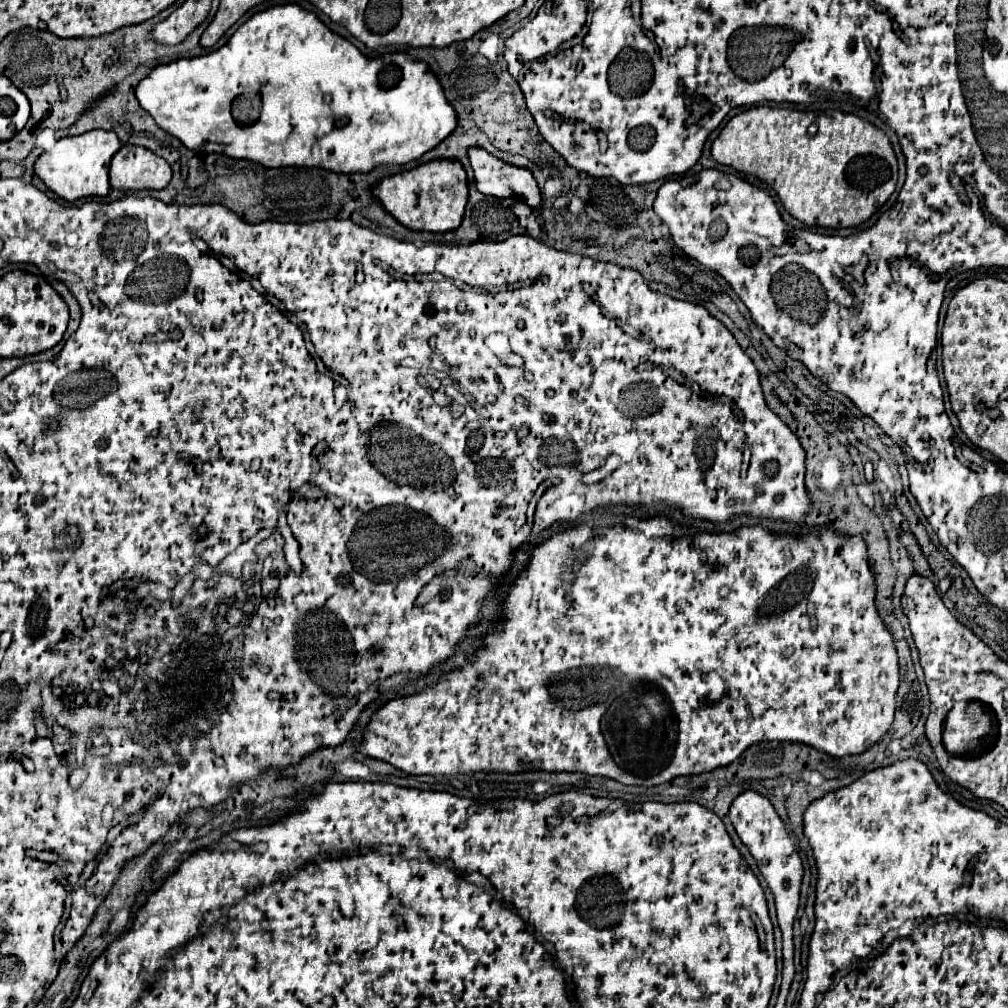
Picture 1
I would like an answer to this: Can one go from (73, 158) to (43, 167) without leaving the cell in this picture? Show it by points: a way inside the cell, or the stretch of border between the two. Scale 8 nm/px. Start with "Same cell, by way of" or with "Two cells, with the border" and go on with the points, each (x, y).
Same cell, by way of (56, 160)

